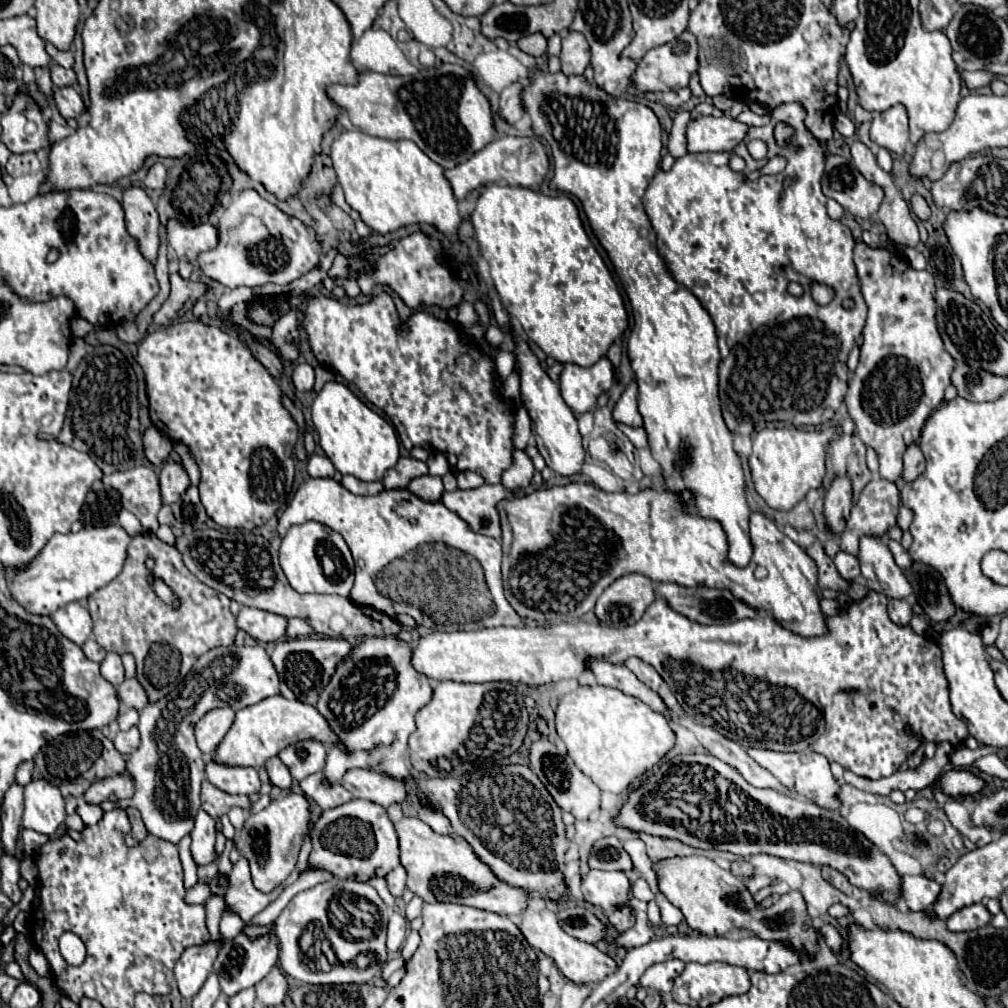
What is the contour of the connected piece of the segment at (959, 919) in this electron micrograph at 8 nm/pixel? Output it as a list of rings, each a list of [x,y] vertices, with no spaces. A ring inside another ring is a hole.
[[[971,904],[951,914],[945,922],[951,932],[967,932],[967,930],[977,930],[979,926],[987,926],[989,920],[991,914],[983,904]]]

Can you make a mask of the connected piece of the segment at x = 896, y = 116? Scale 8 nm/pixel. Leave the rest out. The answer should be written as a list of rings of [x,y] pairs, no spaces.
[[[895,104],[885,112],[873,114],[871,140],[889,152],[905,152],[909,144],[909,116],[903,104]]]

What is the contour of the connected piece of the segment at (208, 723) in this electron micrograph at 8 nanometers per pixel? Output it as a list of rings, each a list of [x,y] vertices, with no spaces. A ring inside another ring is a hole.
[[[213,708],[209,710],[195,726],[197,726],[197,744],[203,754],[213,754],[217,744],[223,740],[227,730],[231,728],[235,718],[235,712],[225,708]]]

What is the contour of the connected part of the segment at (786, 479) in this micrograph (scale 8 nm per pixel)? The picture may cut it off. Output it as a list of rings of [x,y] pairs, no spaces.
[[[775,422],[764,428],[761,432],[753,435],[753,452],[749,456],[749,468],[751,468],[751,478],[755,484],[757,494],[775,510],[791,510],[797,502],[805,498],[805,494],[813,488],[819,488],[825,476],[825,448],[831,442],[833,432],[809,432],[795,428],[792,425],[777,425]]]

